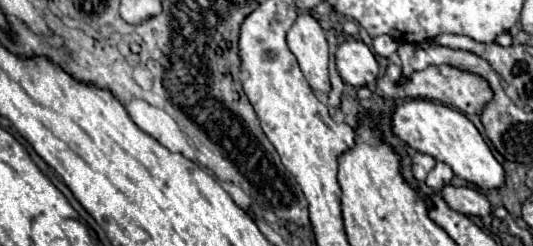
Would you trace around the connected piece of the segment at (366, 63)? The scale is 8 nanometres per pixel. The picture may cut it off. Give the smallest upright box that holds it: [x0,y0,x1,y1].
[336,40,378,86]

